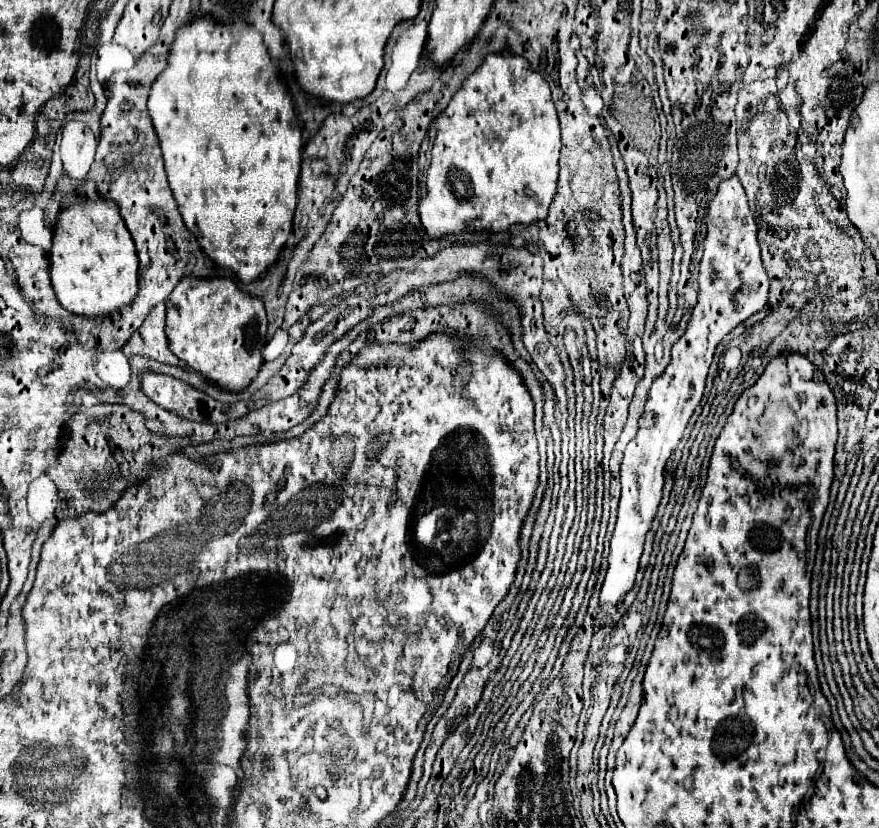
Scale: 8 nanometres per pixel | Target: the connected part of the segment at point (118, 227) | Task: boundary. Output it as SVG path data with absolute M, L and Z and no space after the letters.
M78 199L60 211L50 251L50 279L64 309L74 315L98 319L128 307L138 289L138 255L134 241L120 219L118 205L110 199Z

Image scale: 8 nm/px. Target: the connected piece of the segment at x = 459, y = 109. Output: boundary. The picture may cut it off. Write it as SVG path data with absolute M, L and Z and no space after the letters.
M488 55L464 81L448 107L430 123L420 147L418 215L430 239L462 231L506 231L512 225L530 225L546 219L558 191L560 123L548 81L518 55Z

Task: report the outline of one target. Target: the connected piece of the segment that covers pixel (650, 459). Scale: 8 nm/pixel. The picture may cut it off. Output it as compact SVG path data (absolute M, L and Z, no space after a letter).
M734 175L720 183L716 197L708 207L708 235L704 241L704 257L700 263L700 295L694 307L692 319L688 321L686 333L672 347L672 359L664 373L654 379L646 411L640 417L640 429L634 441L628 443L620 469L622 497L618 505L618 521L610 539L608 571L602 583L600 603L624 603L632 591L646 531L656 515L662 485L664 465L678 445L694 409L698 407L708 367L716 345L736 325L746 321L756 311L764 309L768 301L768 273L760 259L758 247L758 225L748 207L748 199L740 179Z

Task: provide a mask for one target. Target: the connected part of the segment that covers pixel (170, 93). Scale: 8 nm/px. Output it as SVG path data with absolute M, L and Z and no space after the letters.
M208 17L192 19L188 23L188 27L180 27L176 41L172 43L172 49L168 55L168 67L152 83L152 91L150 91L150 99L148 99L148 111L150 111L150 117L154 121L158 139L160 139L168 183L170 183L172 195L178 203L178 211L184 219L184 225L196 235L200 247L216 265L232 269L238 275L238 279L244 283L258 279L264 271L268 271L270 265L274 265L274 261L278 259L288 235L292 233L292 215L294 215L296 201L298 201L296 191L298 191L298 175L300 175L302 149L304 149L302 129L298 125L298 117L296 117L292 99L290 99L286 87L280 83L278 69L274 67L274 63L268 55L268 49L262 41L262 35L252 25L220 25Z

